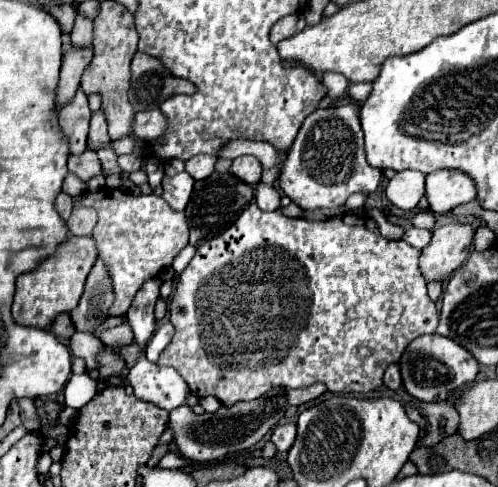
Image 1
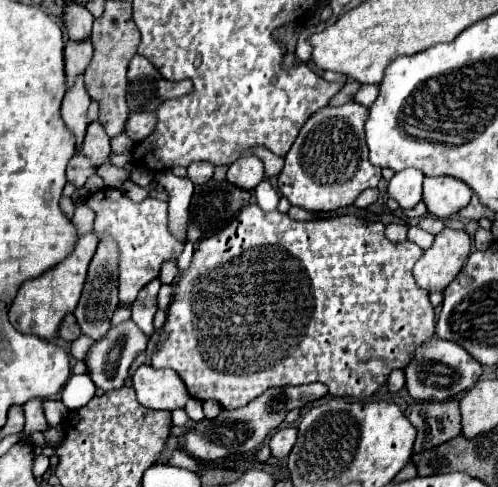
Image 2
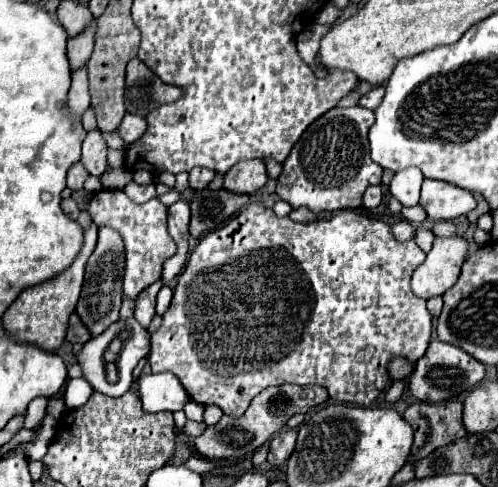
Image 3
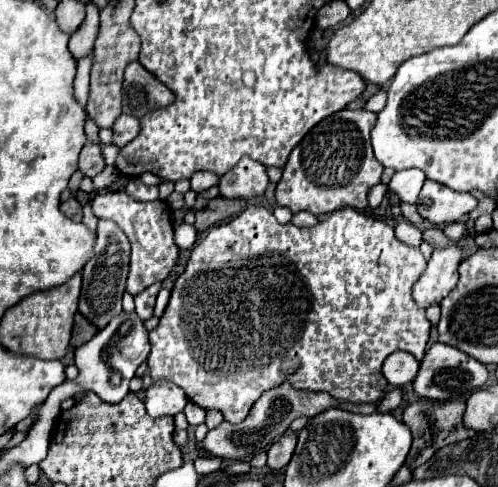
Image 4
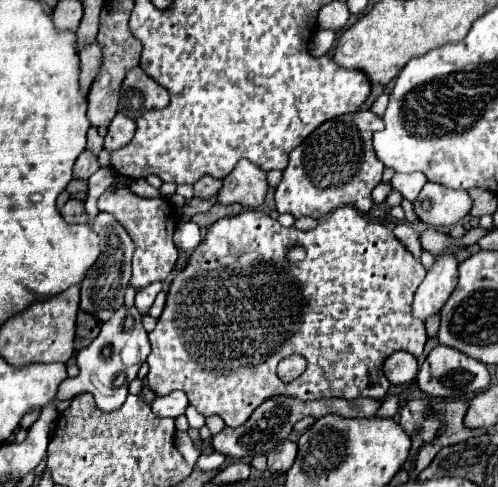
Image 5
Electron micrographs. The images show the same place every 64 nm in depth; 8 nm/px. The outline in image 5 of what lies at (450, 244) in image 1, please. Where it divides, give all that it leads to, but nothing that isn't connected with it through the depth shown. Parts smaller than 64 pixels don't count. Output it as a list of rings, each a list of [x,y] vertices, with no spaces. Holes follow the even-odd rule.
[[[442,254],[436,256],[436,262],[428,270],[426,278],[418,286],[414,294],[412,312],[414,316],[426,320],[432,316],[432,312],[438,312],[452,290],[458,284],[458,260],[454,254]]]

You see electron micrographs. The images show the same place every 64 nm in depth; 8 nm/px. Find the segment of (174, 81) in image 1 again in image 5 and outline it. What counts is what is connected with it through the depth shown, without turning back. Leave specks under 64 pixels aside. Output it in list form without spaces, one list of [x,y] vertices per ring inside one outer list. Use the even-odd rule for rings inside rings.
[[[140,66],[128,70],[122,92],[120,92],[120,106],[118,112],[136,120],[148,110],[166,108],[170,102],[170,94],[164,92],[160,84],[156,84]]]

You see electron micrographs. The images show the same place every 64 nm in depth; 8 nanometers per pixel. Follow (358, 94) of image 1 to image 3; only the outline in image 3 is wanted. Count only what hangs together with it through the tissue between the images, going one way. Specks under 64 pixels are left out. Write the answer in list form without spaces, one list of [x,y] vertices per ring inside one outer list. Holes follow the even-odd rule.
[[[376,86],[376,88],[372,88],[368,94],[364,94],[364,96],[360,98],[360,106],[374,110],[374,108],[380,104],[382,96],[384,96],[384,86]]]

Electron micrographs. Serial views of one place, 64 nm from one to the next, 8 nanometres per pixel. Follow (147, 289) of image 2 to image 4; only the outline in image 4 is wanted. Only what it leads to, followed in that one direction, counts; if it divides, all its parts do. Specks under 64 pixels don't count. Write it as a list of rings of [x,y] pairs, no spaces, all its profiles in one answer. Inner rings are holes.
[[[156,282],[156,284],[148,286],[144,292],[140,292],[140,294],[136,296],[136,314],[138,314],[138,318],[140,318],[142,322],[146,322],[148,318],[152,318],[156,294],[158,294],[160,288],[162,288],[162,284]]]

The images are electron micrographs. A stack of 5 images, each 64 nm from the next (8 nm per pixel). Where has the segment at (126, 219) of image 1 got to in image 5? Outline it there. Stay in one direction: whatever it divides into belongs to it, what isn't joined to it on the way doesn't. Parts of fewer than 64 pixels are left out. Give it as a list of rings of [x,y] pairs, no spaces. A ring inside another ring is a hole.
[[[118,188],[118,190],[106,190],[98,198],[98,210],[112,214],[126,228],[126,232],[130,234],[130,238],[134,242],[132,280],[130,280],[134,290],[140,290],[156,280],[162,282],[172,272],[172,268],[178,260],[178,248],[172,242],[172,234],[174,234],[178,220],[176,220],[176,212],[172,210],[168,200],[164,200],[164,198],[148,200],[148,198],[140,198],[140,196],[132,194],[128,188]]]

